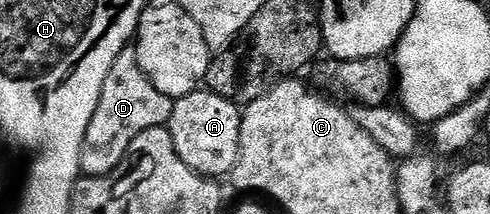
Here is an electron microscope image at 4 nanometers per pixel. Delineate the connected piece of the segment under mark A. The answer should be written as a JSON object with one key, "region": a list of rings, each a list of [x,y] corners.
{"region":[[[209,91],[189,93],[175,100],[169,131],[176,143],[176,155],[202,177],[225,178],[236,167],[240,155],[242,109],[234,102]]]}

